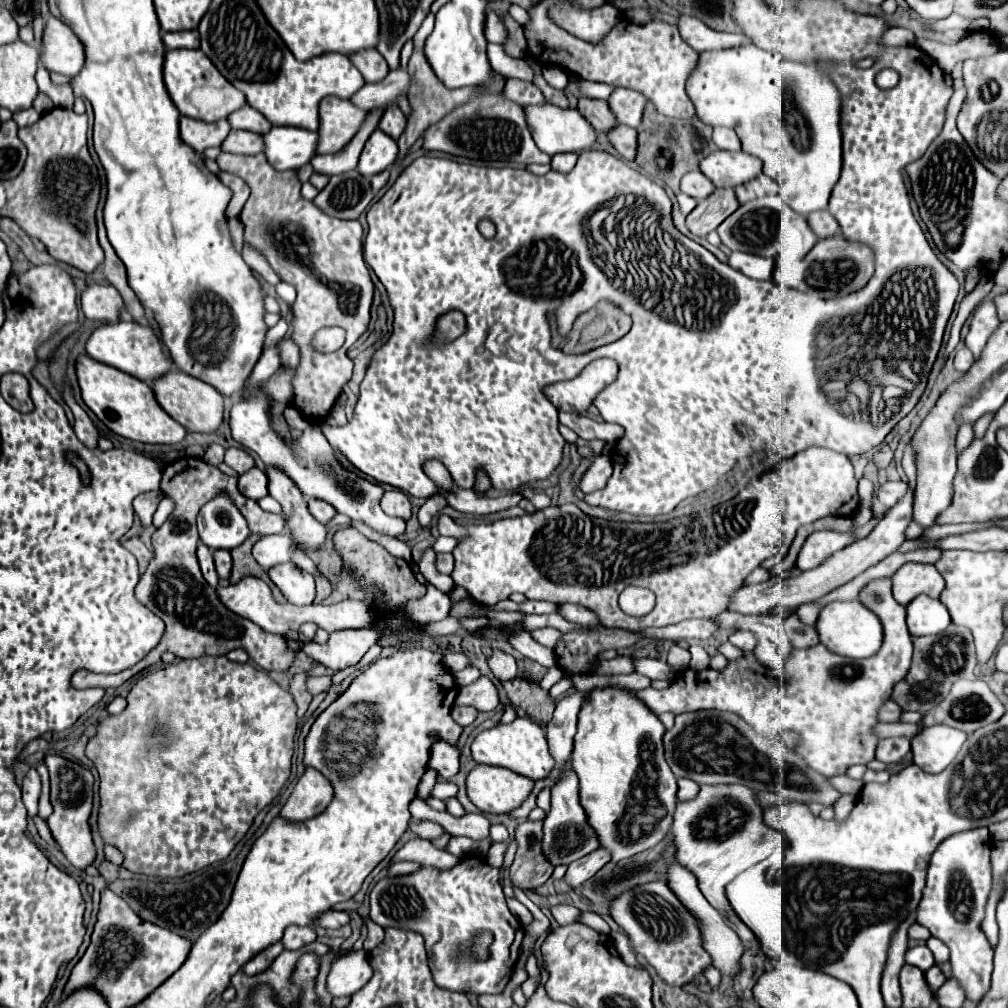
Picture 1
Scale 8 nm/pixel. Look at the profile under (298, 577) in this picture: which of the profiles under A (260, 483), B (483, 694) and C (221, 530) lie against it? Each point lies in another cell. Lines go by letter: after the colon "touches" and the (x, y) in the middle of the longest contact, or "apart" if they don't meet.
A: apart
B: apart
C: apart

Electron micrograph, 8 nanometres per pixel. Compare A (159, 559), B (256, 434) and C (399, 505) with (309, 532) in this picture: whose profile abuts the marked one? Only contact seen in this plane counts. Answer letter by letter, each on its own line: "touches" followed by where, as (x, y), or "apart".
A: touches (285, 522)
B: touches (290, 478)
C: apart

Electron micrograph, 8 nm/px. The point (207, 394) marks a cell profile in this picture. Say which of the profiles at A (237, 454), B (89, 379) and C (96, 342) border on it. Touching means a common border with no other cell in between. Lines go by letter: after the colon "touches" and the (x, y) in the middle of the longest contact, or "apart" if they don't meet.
A: apart
B: touches (165, 411)
C: touches (161, 375)

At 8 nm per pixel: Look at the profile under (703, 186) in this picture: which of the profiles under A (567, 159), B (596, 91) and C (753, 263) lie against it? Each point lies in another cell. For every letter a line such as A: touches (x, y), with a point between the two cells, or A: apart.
A: apart
B: apart
C: apart

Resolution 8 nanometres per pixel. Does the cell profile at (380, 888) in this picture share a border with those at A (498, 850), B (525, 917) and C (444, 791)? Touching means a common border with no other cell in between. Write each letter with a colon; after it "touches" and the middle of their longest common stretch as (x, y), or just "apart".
A: touches (491, 865)
B: touches (513, 914)
C: apart

